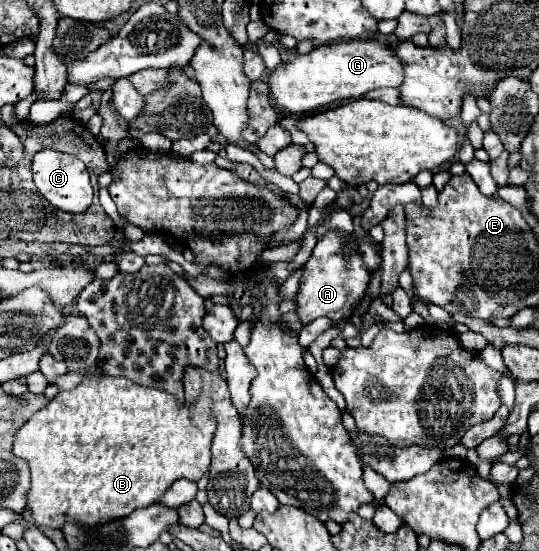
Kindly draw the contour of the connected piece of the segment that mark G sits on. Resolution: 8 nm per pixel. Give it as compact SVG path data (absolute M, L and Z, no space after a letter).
M376 41L330 43L312 49L306 55L296 55L292 61L278 65L266 79L268 99L274 107L306 115L336 101L360 99L364 93L378 87L398 87L402 83L402 63L388 45Z

